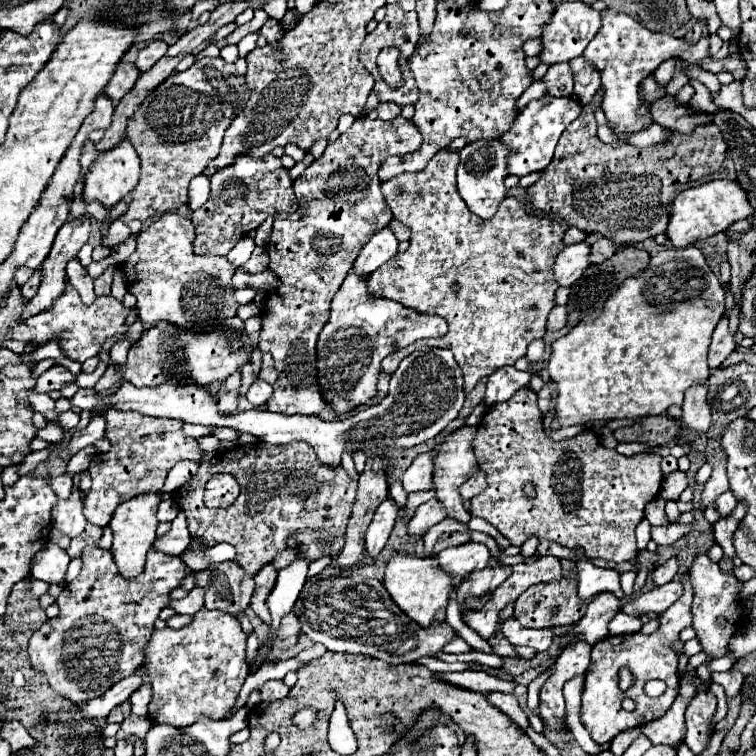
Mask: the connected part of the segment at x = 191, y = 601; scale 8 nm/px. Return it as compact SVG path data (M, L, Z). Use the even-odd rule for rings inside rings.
M194 587L192 591L188 591L186 597L182 599L172 599L170 601L170 607L176 611L176 613L186 613L186 615L194 615L196 611L200 611L200 607L204 605L204 591L200 591L198 587Z

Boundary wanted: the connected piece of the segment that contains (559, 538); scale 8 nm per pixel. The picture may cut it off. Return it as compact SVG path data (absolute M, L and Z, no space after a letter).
M528 387L516 391L516 395L512 395L508 401L504 403L496 403L496 405L490 405L490 409L486 411L484 419L480 421L478 425L478 433L476 433L476 439L472 441L472 447L474 447L474 453L476 453L476 459L478 459L478 467L488 475L488 487L476 495L472 501L470 501L470 515L472 517L482 517L486 519L488 523L492 523L504 537L510 539L512 545L520 547L528 537L538 537L538 539L548 539L548 541L554 541L562 547L568 547L568 549L574 549L574 547L582 547L586 557L592 557L592 559L604 559L604 561L614 561L614 563L624 563L624 561L630 561L634 559L634 555L638 553L638 547L636 547L636 537L634 537L634 527L644 519L644 505L652 499L658 497L660 493L660 487L662 487L662 479L664 479L664 473L662 473L662 455L658 453L638 453L638 455L632 455L632 457L624 457L620 453L616 453L614 449L606 449L602 447L602 443L598 441L596 433L586 429L582 433L578 433L576 437L572 439L562 439L562 441L554 441L550 439L544 429L542 429L542 413L538 409L538 403L536 403L536 393Z

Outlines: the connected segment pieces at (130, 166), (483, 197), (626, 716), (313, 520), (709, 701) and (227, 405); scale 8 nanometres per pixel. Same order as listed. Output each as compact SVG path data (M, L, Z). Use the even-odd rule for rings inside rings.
M124 137L116 147L100 153L90 165L90 171L84 177L84 199L98 199L104 207L112 207L132 191L138 177L140 157Z
M480 139L476 143L468 143L460 151L460 165L458 165L458 191L460 197L466 201L468 209L482 219L490 219L500 201L506 197L506 187L504 187L504 177L508 175L504 163L506 163L508 151L504 151L504 145L500 139Z
M684 573L680 583L684 585L682 597L676 603L672 603L664 613L660 613L660 617L658 617L660 625L652 635L642 635L642 633L620 635L620 637L608 635L606 639L598 641L592 647L590 667L584 675L586 683L584 683L584 691L582 691L582 723L596 743L608 743L614 739L614 735L618 735L624 729L642 727L654 719L660 719L674 703L674 699L678 695L680 675L678 675L678 653L672 649L672 643L678 641L678 635L684 627L692 625L692 599L694 599L690 573ZM622 667L628 667L630 673L634 675L634 683L626 691L622 691L618 685ZM650 679L662 679L668 685L666 693L656 699L648 697L644 693L644 683ZM626 697L630 697L636 703L634 711L622 709L620 703Z
M260 441L250 449L234 447L202 463L198 473L184 483L174 497L180 509L186 511L190 535L200 535L208 547L222 541L232 543L236 547L234 561L254 577L264 563L274 563L276 569L280 569L292 561L292 547L286 545L286 539L296 539L312 561L322 555L334 557L344 545L356 481L352 481L342 467L332 471L322 465L322 473L318 475L316 467L320 467L316 453L306 443L268 445ZM216 473L230 473L240 483L238 499L226 509L208 509L200 499L200 487L204 488Z
M708 691L696 693L686 709L686 737L684 743L692 753L702 753L712 739L712 719L716 713L716 697Z
M230 391L230 393L224 393L218 401L218 411L222 415L230 415L234 413L238 407L238 391Z

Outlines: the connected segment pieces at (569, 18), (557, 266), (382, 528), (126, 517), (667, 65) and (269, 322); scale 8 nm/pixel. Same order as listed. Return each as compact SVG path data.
M580 1L558 3L550 21L546 25L542 25L542 37L540 37L542 39L542 51L538 55L540 63L554 65L558 61L570 61L570 59L580 57L598 29L600 29L600 13L594 11L590 5L580 3Z
M586 243L566 245L552 263L554 281L562 287L570 287L574 281L578 281L580 275L584 273L584 269L590 265L588 253L590 253L590 245L586 245Z
M386 497L378 505L378 509L374 513L374 519L372 519L372 523L368 527L368 533L366 533L366 551L370 555L376 557L380 553L380 549L386 545L398 513L400 513L400 507L392 497Z
M146 493L146 495L138 495L132 497L128 501L124 501L112 515L110 521L110 529L114 533L114 543L112 543L112 557L118 565L118 571L124 579L132 579L136 575L140 575L140 571L144 569L144 561L146 561L146 553L152 547L152 541L156 537L156 507L160 503L160 493Z
M670 59L670 61L664 61L664 63L654 71L654 79L658 81L658 85L666 87L668 81L672 79L672 73L674 73L674 61Z
M398 115L392 121L358 117L354 125L342 133L334 143L326 147L320 159L316 159L302 173L300 181L294 181L294 193L298 199L296 213L278 213L274 219L274 229L270 235L270 247L266 245L266 253L270 257L270 271L280 277L280 285L276 291L268 295L266 309L262 311L262 331L258 347L260 351L268 351L274 357L274 365L278 371L278 379L274 383L274 395L270 397L266 409L278 413L298 413L298 415L318 415L328 403L320 391L316 377L316 341L318 335L328 321L330 301L340 289L346 273L352 269L354 259L358 257L364 243L380 231L380 227L388 225L392 219L392 211L382 197L378 167L390 155L404 155L416 151L420 145L420 131L408 119Z

